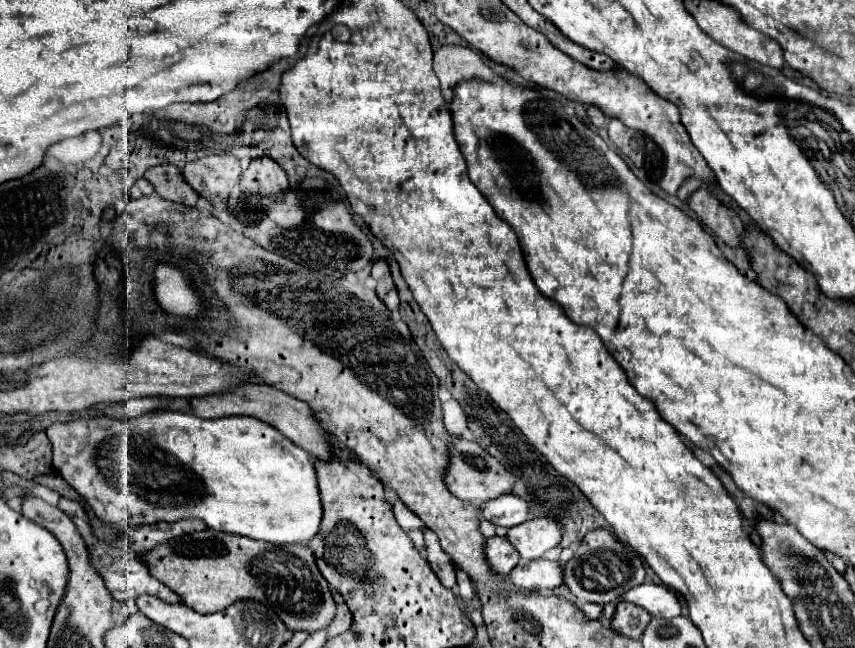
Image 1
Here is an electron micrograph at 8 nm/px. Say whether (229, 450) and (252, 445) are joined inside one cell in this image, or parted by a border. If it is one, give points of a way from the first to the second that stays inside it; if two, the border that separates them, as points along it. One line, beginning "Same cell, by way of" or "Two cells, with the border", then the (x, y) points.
Same cell, by way of (240, 444)

